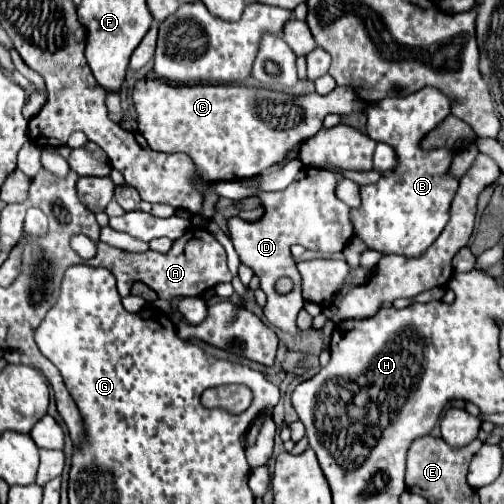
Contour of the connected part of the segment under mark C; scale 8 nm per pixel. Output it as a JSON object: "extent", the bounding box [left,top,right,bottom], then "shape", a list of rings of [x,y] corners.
{"extent":[133,79,363,219],"shape":[[[141,79],[133,89],[133,105],[137,109],[137,123],[139,133],[147,139],[149,147],[161,153],[187,153],[195,165],[199,177],[207,183],[205,189],[205,203],[199,215],[205,219],[211,219],[213,205],[217,201],[217,193],[213,191],[211,183],[215,181],[235,181],[235,179],[249,179],[257,177],[263,169],[279,163],[285,159],[287,151],[303,141],[313,137],[321,127],[323,119],[329,113],[337,115],[351,115],[357,111],[363,111],[363,99],[359,99],[359,93],[355,87],[335,87],[329,95],[303,95],[303,97],[291,97],[267,89],[255,89],[255,87],[243,87],[243,85],[169,85],[161,79]]]}

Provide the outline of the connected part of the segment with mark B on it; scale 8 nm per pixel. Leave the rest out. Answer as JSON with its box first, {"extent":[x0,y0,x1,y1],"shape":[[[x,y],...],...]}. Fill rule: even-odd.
{"extent":[351,87,459,259],"shape":[[[423,87],[409,95],[385,97],[367,107],[367,135],[375,141],[391,145],[399,159],[395,171],[383,175],[379,183],[363,185],[361,207],[351,209],[353,235],[369,249],[385,255],[393,253],[407,259],[417,259],[443,231],[451,199],[459,187],[459,181],[449,175],[453,151],[423,151],[419,141],[449,113],[451,99],[435,87]]]}

